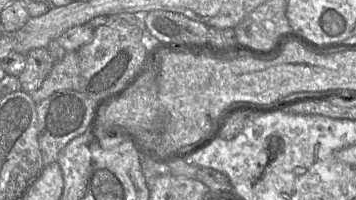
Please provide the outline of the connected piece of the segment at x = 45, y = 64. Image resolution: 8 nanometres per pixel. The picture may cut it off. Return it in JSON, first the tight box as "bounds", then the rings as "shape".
{"bounds":[18,48,53,93],"shape":[[[47,48],[29,51],[26,54],[26,66],[18,76],[21,90],[31,93],[39,89],[53,65],[53,59]]]}

